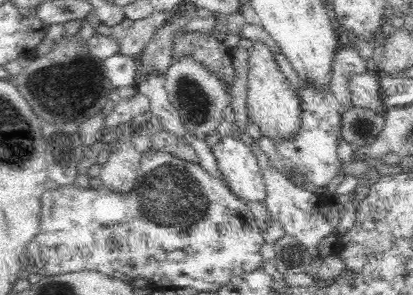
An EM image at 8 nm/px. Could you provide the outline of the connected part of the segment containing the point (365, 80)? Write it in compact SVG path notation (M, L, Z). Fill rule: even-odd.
M375 70L363 72L363 74L353 74L347 82L347 87L351 89L351 97L355 107L367 108L377 115L386 115L388 107L384 106L384 101L379 95L378 74Z

